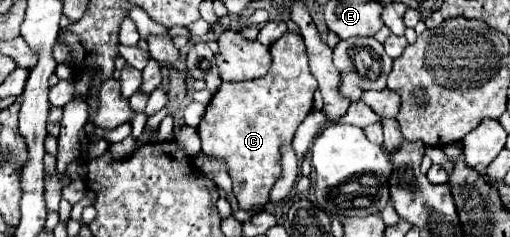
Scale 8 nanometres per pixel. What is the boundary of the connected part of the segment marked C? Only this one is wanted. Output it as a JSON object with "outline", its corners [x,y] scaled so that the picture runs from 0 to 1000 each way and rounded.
{"outline":[[[565,131],[529,198],[529,215],[529,300],[498,342],[435,350],[388,527],[396,646],[443,679],[459,823],[478,890],[518,882],[525,857],[529,797],[549,747],[545,620],[573,603],[580,536],[612,460],[612,401],[624,367],[616,316],[608,308],[600,198],[588,148]]]}

